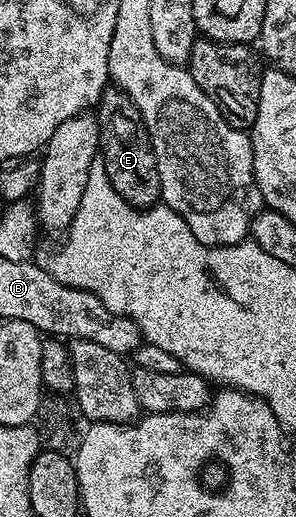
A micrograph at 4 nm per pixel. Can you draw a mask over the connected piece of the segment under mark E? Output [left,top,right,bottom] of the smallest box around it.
[94,88,161,210]

